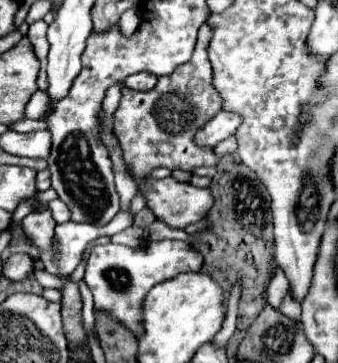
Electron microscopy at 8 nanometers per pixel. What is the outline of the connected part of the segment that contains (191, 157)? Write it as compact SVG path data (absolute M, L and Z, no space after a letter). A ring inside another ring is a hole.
M203 24L198 32L197 46L189 62L179 66L173 74L159 78L157 86L149 92L135 92L123 88L119 108L115 110L115 134L123 148L125 164L135 176L149 176L153 168L165 166L169 170L191 170L195 166L215 166L219 160L213 148L203 150L195 146L193 136L203 122L209 122L219 110L219 94L213 88L211 62L207 58L207 46L212 37L212 28ZM167 142L171 146L169 154L159 152L159 144Z

